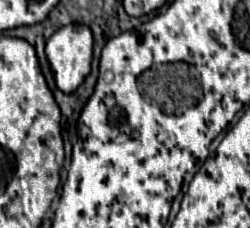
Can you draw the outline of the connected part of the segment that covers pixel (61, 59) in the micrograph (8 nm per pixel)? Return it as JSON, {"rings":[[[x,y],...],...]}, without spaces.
{"rings":[[[80,23],[60,27],[46,41],[46,59],[60,91],[72,93],[90,73],[92,43],[92,31]]]}

